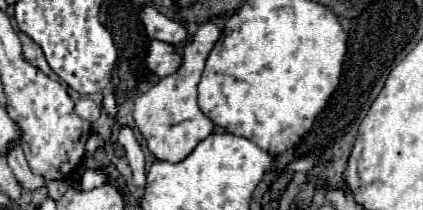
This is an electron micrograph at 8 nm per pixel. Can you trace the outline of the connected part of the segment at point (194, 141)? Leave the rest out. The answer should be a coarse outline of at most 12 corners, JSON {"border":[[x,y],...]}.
{"border":[[201,24],[181,68],[135,100],[157,160],[181,162],[213,122],[197,84],[221,32]]}

